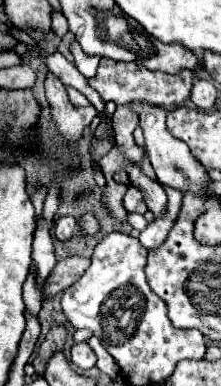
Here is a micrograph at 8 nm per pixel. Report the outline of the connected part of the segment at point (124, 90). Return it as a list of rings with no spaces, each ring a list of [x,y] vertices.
[[[100,60],[98,72],[92,80],[88,80],[90,88],[94,88],[104,102],[114,102],[116,106],[132,104],[132,102],[148,102],[152,106],[180,106],[190,98],[190,90],[194,84],[194,72],[154,72],[140,68],[138,64],[116,64],[114,60]]]

